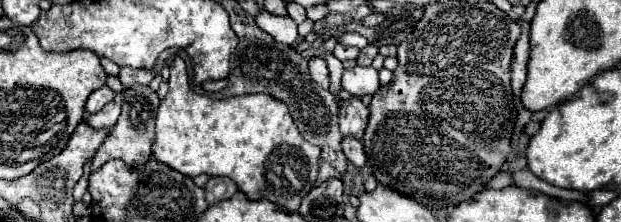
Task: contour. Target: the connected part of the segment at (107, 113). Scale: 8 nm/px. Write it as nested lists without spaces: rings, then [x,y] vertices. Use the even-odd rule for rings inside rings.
[[[117,94],[117,96],[115,96],[107,106],[103,106],[99,112],[85,116],[85,122],[87,122],[91,128],[95,128],[95,130],[111,128],[111,126],[117,122],[117,118],[119,118],[121,104],[123,104],[123,94]]]

